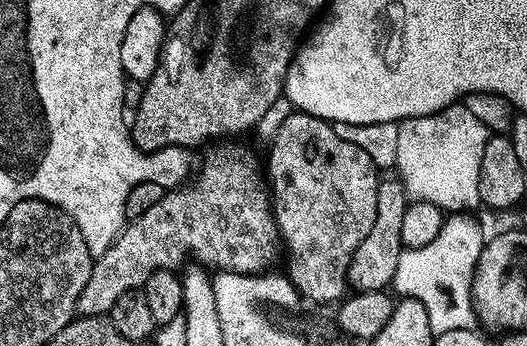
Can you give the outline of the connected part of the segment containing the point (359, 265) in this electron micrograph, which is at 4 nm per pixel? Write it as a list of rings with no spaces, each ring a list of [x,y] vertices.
[[[400,179],[393,181],[378,180],[375,195],[375,223],[371,231],[367,231],[367,239],[359,243],[349,268],[349,285],[358,293],[367,291],[388,290],[395,279],[395,267],[399,267],[399,255],[403,248],[403,215],[407,215],[407,207],[411,203],[405,193],[404,183]]]

